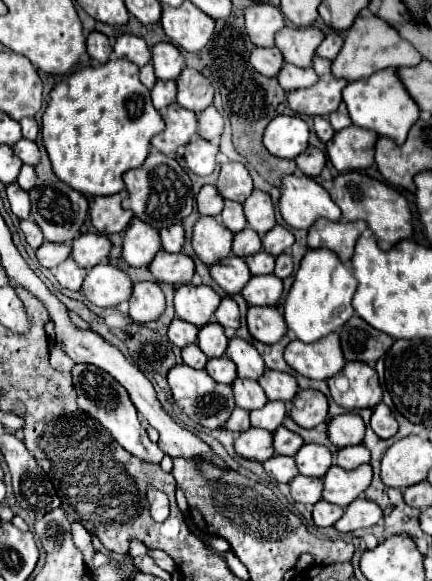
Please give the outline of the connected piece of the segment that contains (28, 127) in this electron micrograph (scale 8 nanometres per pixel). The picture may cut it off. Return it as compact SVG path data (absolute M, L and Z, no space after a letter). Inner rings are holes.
M22 118L22 120L20 120L20 126L22 126L22 134L24 134L24 138L28 138L28 140L36 140L38 124L36 124L34 118Z

